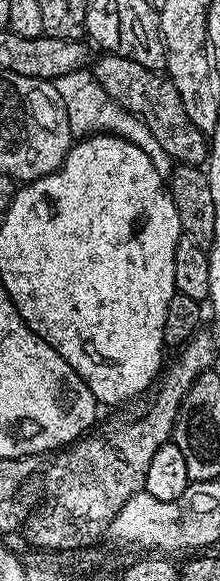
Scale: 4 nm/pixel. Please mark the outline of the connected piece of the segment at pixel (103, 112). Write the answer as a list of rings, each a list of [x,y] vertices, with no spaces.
[[[62,78],[56,81],[59,98],[63,98],[63,106],[67,110],[67,118],[74,137],[84,138],[94,134],[121,136],[124,140],[130,140],[135,146],[139,146],[139,150],[143,150],[143,154],[147,154],[147,158],[151,158],[151,166],[155,166],[155,170],[159,170],[161,176],[168,177],[175,167],[175,162],[169,157],[167,150],[163,150],[163,146],[159,146],[155,134],[151,134],[151,130],[147,130],[145,123],[127,109],[120,108],[107,94],[107,90],[103,90],[103,86],[99,86],[96,80],[92,78],[77,79],[81,78]]]

